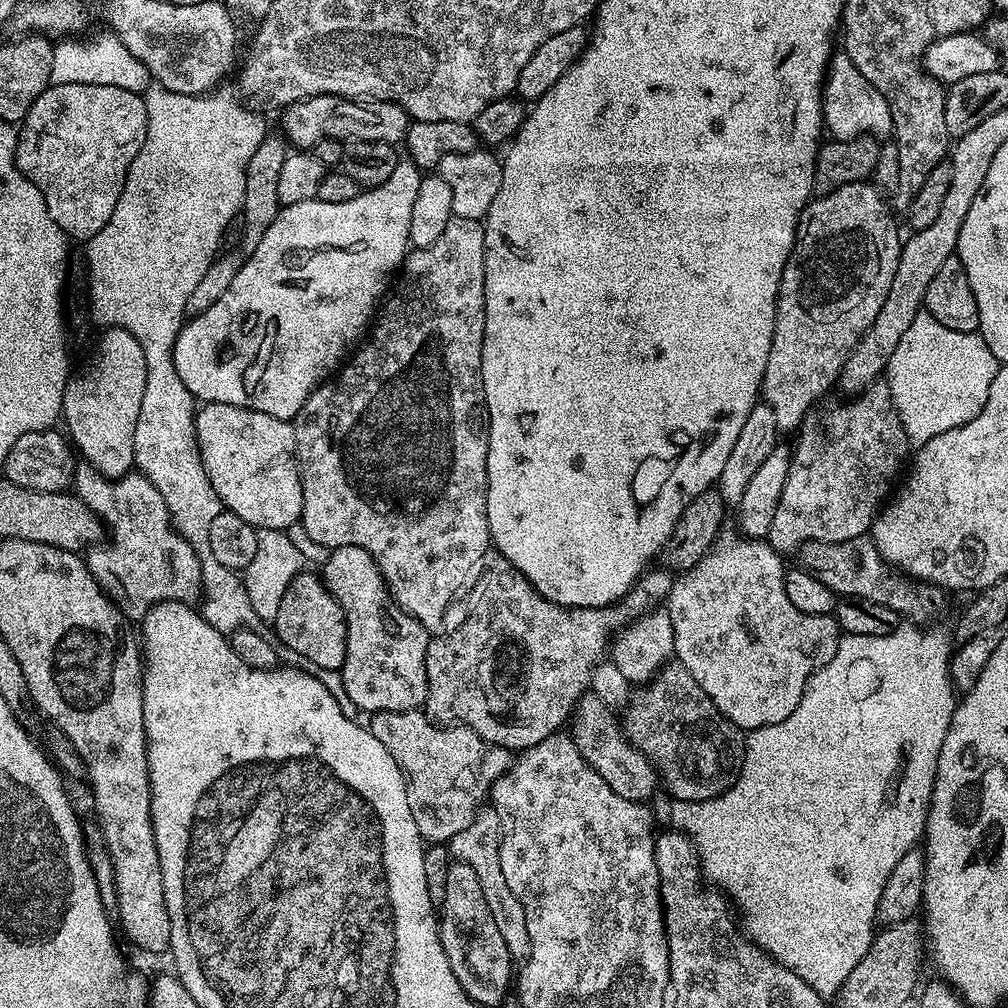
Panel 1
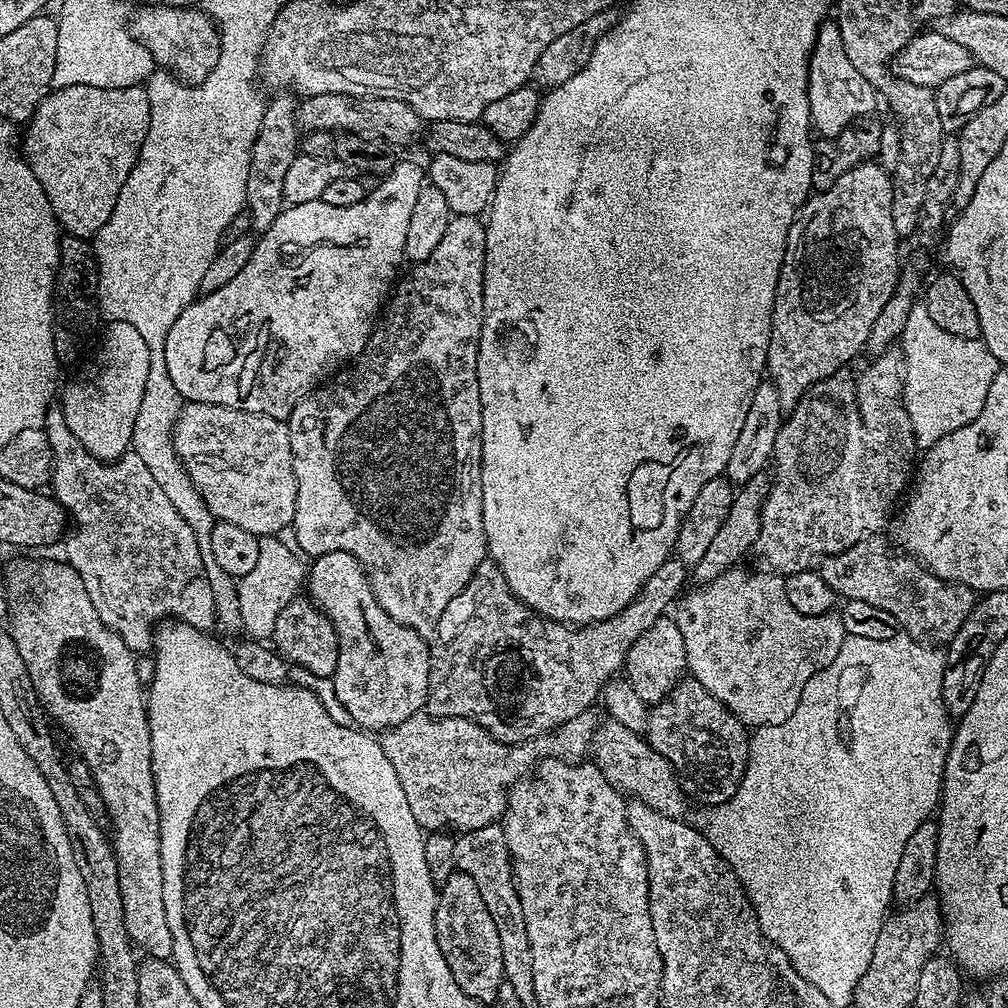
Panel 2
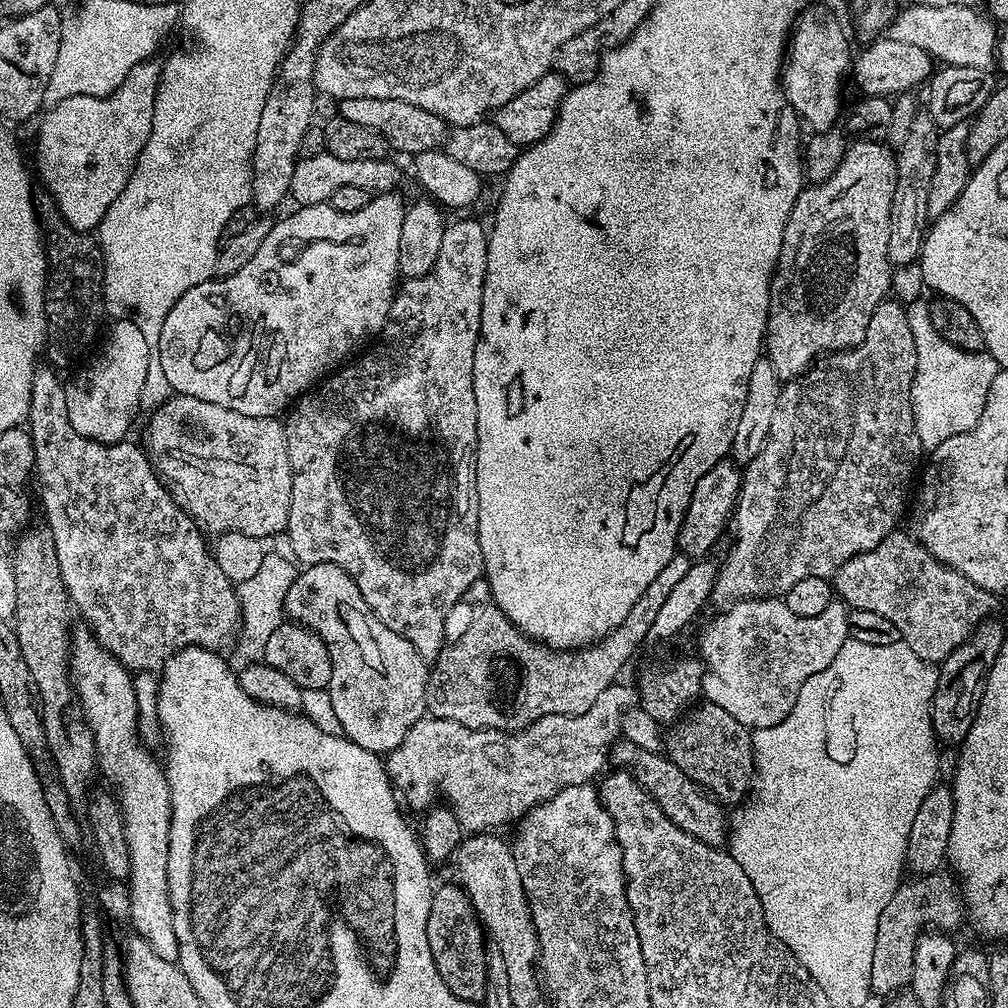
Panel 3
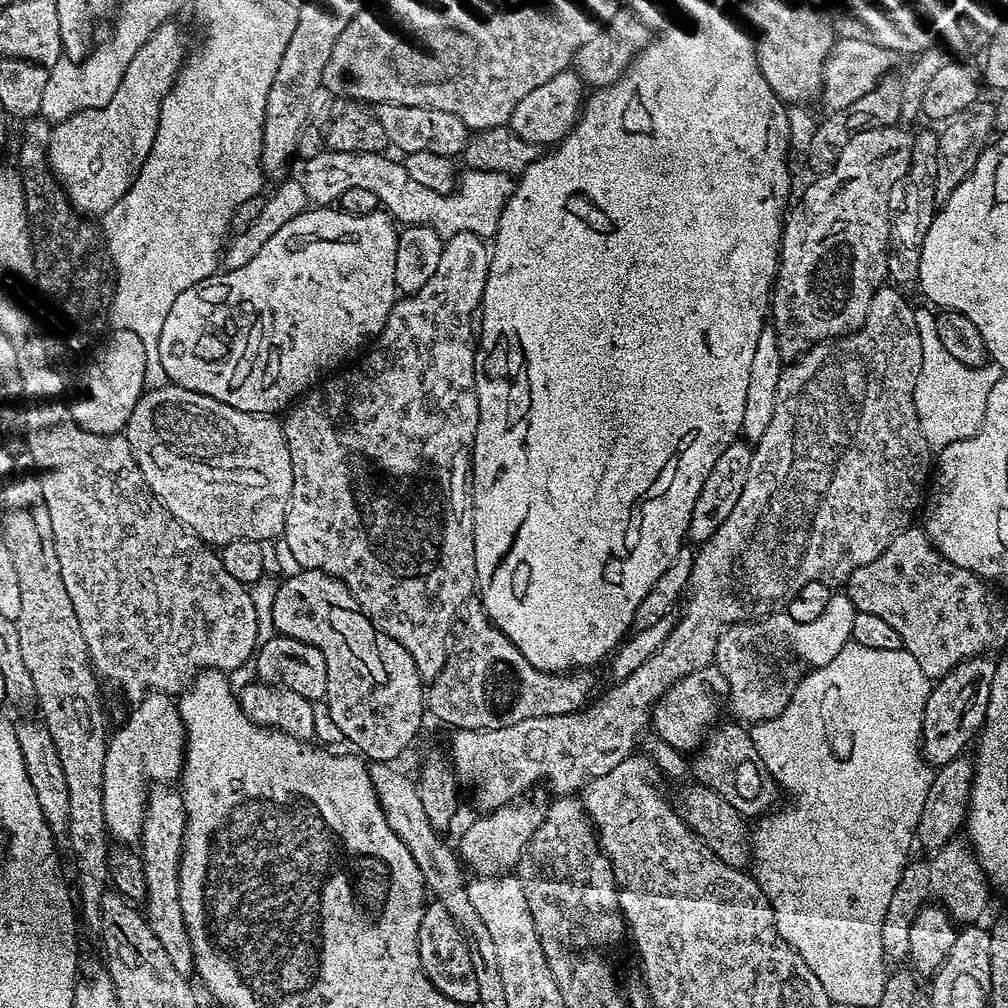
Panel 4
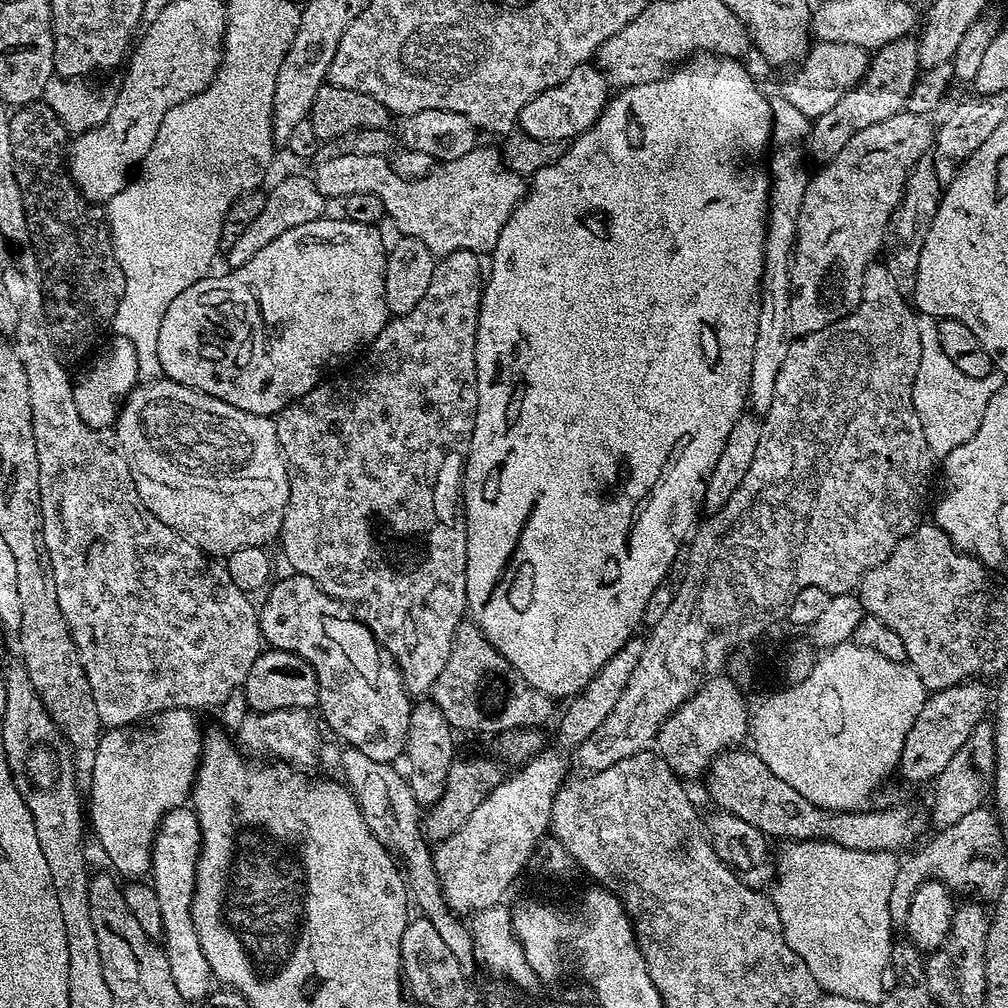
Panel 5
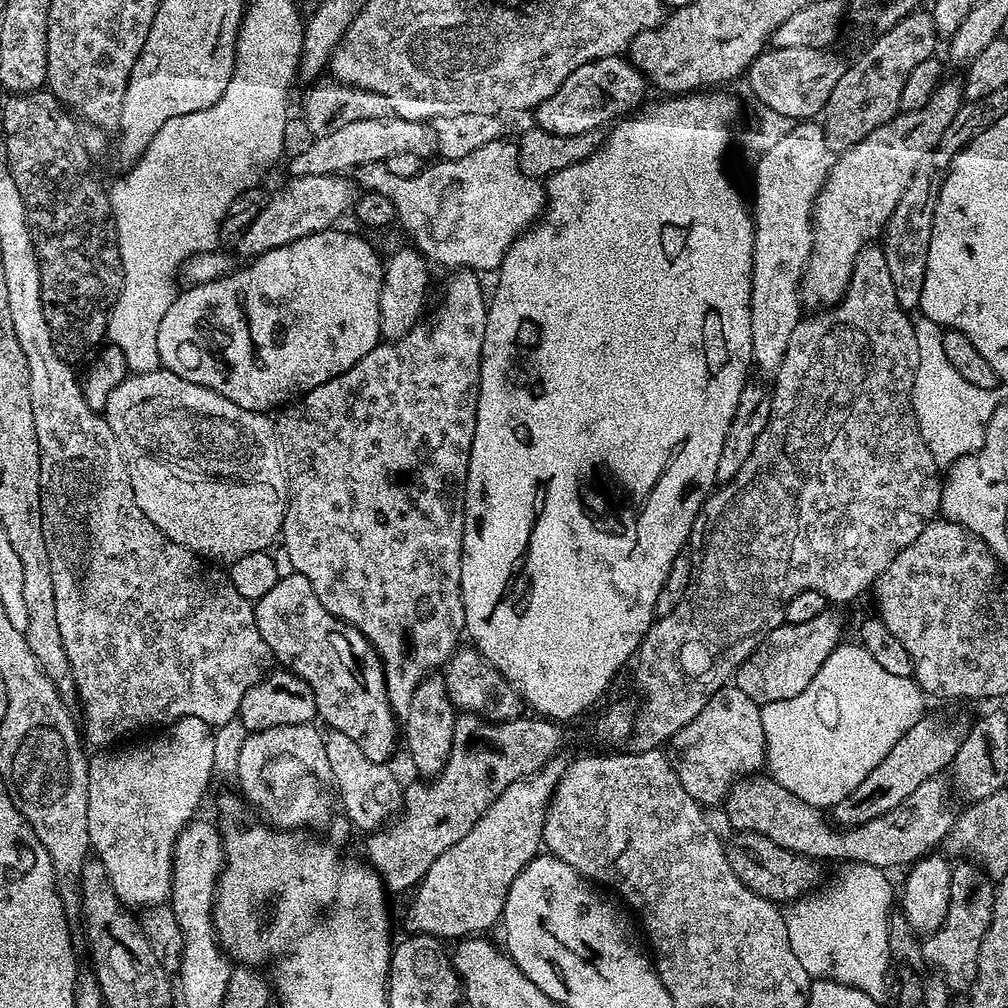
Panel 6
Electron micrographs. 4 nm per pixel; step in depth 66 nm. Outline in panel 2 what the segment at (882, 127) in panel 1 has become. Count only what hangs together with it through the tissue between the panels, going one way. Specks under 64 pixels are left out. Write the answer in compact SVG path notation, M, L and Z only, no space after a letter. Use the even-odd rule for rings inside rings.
M835 22L820 25L812 57L808 60L808 101L815 131L821 137L837 136L854 121L871 117L878 101L878 90L854 67L842 46L842 30Z

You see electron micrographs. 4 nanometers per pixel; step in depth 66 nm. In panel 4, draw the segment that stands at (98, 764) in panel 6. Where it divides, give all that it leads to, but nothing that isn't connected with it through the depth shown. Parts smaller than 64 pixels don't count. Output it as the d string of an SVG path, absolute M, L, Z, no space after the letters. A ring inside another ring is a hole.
M147 692L131 708L132 713L125 718L124 725L109 735L106 764L102 766L102 814L109 837L120 846L135 845L140 839L150 785L153 782L179 781L184 771L184 723L173 697L167 693Z

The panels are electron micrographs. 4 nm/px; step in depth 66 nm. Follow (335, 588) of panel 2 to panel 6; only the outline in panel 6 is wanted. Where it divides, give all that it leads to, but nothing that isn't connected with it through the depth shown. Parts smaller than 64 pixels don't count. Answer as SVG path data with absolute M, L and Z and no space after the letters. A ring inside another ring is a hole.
M297 572L280 578L274 590L255 601L254 607L258 630L269 653L314 690L319 719L324 719L331 731L346 734L366 758L388 764L396 742L398 746L398 718L388 701L384 661L372 643L358 629L330 614L330 610L318 602L314 586Z

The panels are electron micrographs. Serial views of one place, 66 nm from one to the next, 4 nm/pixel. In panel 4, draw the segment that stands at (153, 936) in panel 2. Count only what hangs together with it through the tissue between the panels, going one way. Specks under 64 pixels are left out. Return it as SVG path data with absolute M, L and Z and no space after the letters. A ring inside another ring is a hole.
M149 787L148 804L144 807L144 821L138 841L138 851L140 863L144 866L144 894L146 905L148 904L148 908L146 907L148 925L150 930L154 930L154 938L162 942L162 950L166 950L170 962L174 962L174 970L178 970L178 974L188 978L194 972L192 947L178 898L178 870L186 830L186 810L183 795L172 788L175 787Z

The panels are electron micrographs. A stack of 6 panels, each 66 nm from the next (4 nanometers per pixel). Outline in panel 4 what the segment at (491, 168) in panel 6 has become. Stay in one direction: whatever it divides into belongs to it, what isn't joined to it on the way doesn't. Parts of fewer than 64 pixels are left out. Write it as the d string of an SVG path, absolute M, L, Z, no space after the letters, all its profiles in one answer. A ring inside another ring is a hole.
M325 150L322 154L318 154L318 158L303 161L302 168L304 168L304 173L299 173L298 179L302 190L306 192L309 205L332 206L342 198L342 194L346 190L371 190L374 193L374 198L380 200L380 208L387 212L393 221L404 226L421 224L434 229L442 238L462 234L463 232L485 238L495 237L498 218L502 218L502 210L506 206L514 187L514 180L511 176L501 172L471 169L465 171L465 176L463 173L459 177L456 187L443 196L438 190L429 190L427 186L421 186L419 182L414 182L414 178L410 178L410 174L406 174L404 165L399 159L391 160L388 154L379 152L334 152Z

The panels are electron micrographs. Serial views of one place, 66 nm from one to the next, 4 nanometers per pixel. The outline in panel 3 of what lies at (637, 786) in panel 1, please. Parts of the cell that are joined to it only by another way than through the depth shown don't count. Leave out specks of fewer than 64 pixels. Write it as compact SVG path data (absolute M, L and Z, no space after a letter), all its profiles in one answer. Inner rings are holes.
M620 738L612 745L610 760L617 769L631 772L632 777L646 790L646 794L650 794L650 798L660 804L662 814L666 814L674 826L712 848L720 848L727 841L730 820L727 815L724 817L725 805L717 797L699 788L689 776L682 774L682 770L678 770L678 766L674 766L667 755L650 753Z

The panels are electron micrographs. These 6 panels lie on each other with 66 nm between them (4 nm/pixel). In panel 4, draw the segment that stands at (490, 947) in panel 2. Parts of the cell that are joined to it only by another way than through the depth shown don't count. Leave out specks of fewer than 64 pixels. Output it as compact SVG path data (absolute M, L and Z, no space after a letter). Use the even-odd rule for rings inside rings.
M438 902L425 907L424 917L418 930L418 954L420 967L428 976L428 981L446 998L454 998L454 1002L462 1002L465 1006L479 1005L478 978L474 974L476 961L472 959L468 949L468 941L456 919Z

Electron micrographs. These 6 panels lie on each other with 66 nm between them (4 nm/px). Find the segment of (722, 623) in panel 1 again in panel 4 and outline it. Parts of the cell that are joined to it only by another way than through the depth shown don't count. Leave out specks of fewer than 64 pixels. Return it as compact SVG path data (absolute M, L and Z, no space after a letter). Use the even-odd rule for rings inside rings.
M834 594L826 610L814 622L794 622L794 618L788 616L787 611L777 610L769 612L763 618L753 618L744 621L743 624L733 624L720 636L716 647L714 661L719 675L724 677L726 685L726 697L728 704L737 721L747 722L749 725L759 724L762 720L772 720L790 702L794 690L799 686L801 678L811 669L826 666L850 643L854 630L854 618L856 617L854 602L850 602L847 594Z

